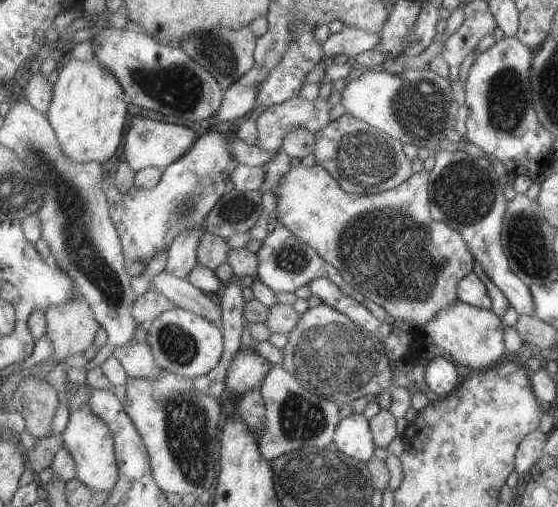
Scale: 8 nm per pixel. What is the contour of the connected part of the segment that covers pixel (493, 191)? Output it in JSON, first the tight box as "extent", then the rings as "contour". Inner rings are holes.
{"extent":[429,147,533,315],"contour":[[[441,147],[432,153],[434,165],[429,174],[429,201],[431,218],[439,222],[446,223],[451,228],[462,235],[462,239],[470,250],[474,262],[482,266],[484,278],[491,280],[495,286],[503,293],[507,299],[508,306],[514,308],[518,315],[531,315],[533,310],[530,292],[519,278],[509,270],[507,257],[503,254],[500,243],[500,230],[502,216],[506,207],[506,199],[503,197],[501,186],[496,182],[497,174],[493,171],[492,160],[486,156],[472,157],[463,151],[456,150],[454,147]]]}

